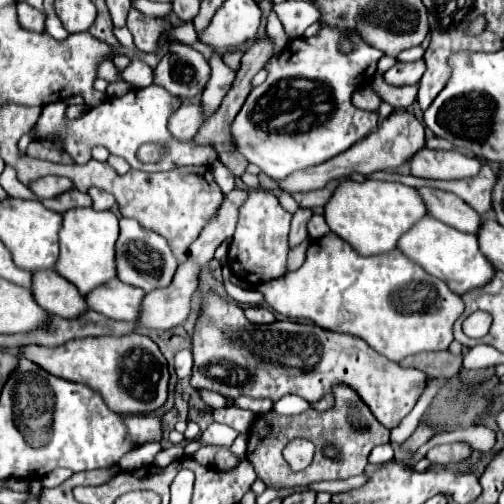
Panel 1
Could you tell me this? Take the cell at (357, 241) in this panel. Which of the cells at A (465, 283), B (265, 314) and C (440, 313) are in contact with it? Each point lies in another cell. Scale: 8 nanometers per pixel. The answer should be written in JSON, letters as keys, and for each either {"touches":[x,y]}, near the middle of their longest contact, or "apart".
{"A":{"touches":[410,230]},"B":"apart","C":{"touches":[355,248]}}

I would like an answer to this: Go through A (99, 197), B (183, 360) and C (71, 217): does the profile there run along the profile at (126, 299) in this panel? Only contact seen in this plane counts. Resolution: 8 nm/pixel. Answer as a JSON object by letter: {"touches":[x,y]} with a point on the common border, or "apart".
{"A":"apart","B":"apart","C":{"touches":[101,285]}}

